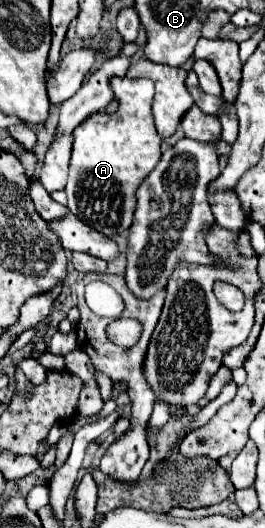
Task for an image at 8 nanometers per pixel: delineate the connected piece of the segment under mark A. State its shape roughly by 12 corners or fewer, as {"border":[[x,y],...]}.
{"border":[[152,80],[74,130],[68,208],[114,238],[160,160]]}

